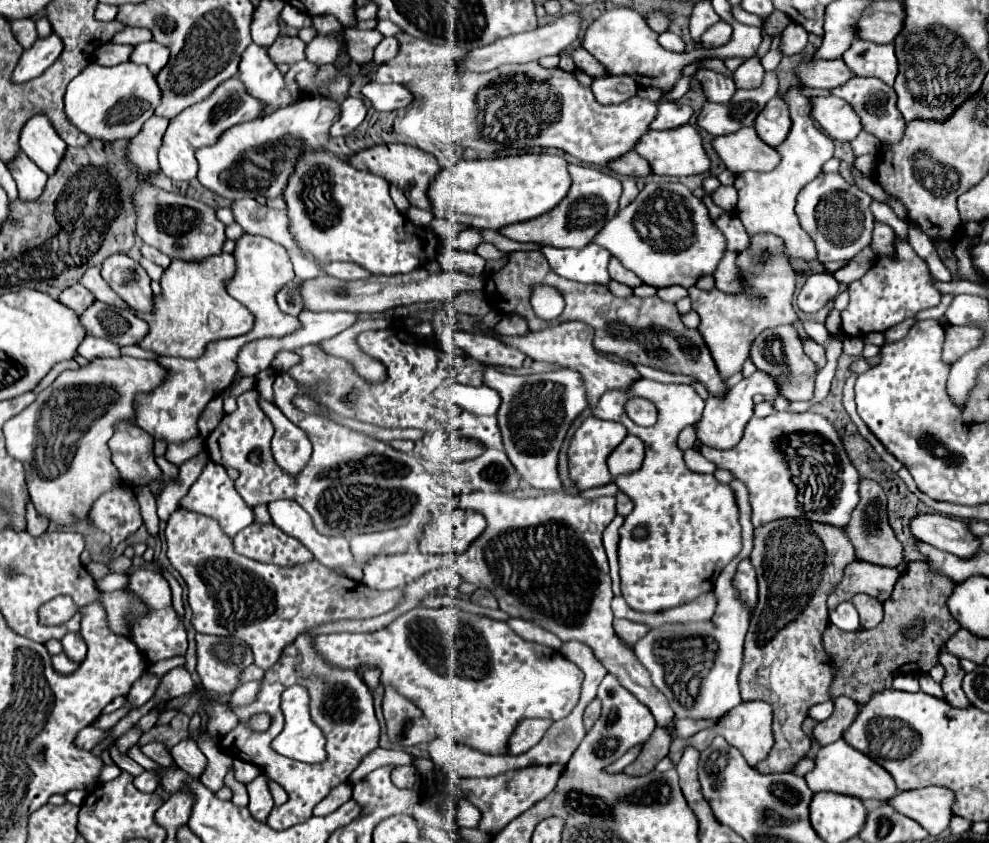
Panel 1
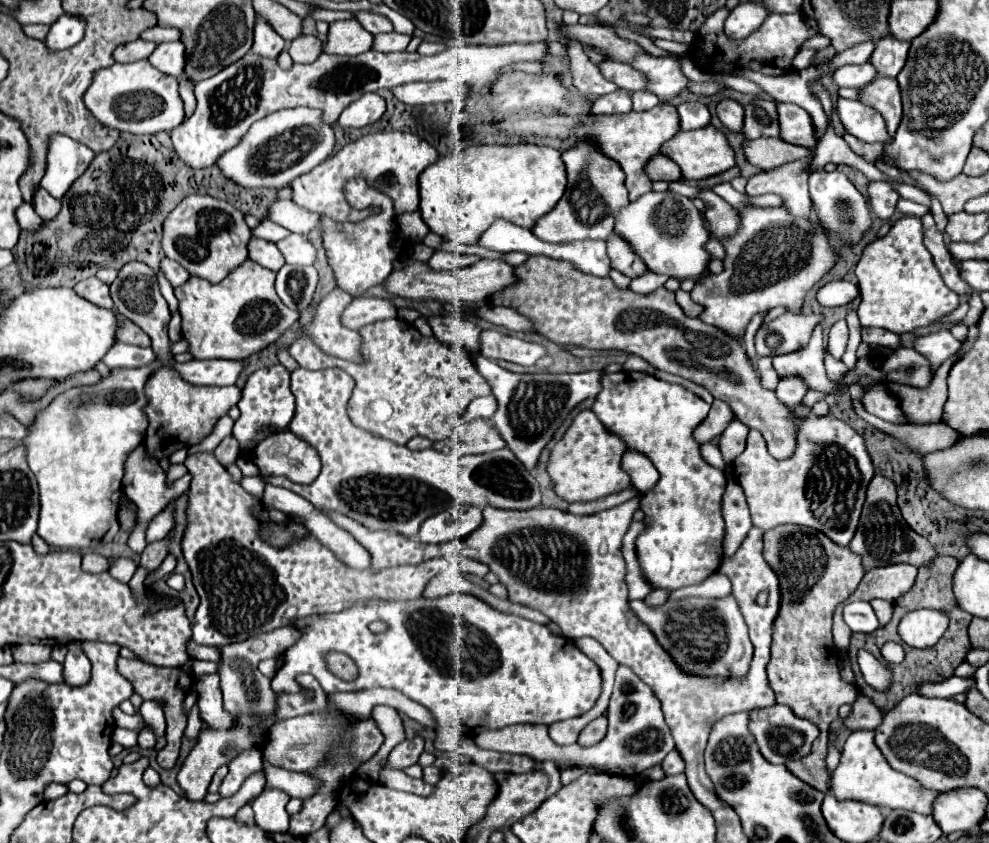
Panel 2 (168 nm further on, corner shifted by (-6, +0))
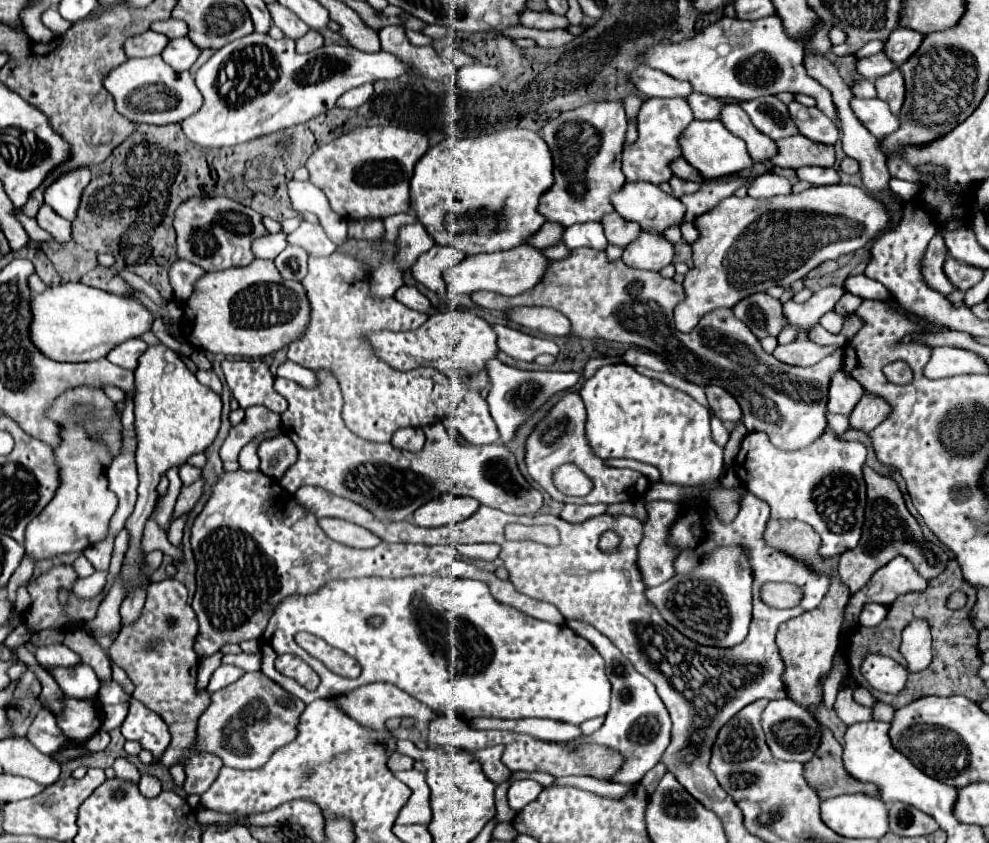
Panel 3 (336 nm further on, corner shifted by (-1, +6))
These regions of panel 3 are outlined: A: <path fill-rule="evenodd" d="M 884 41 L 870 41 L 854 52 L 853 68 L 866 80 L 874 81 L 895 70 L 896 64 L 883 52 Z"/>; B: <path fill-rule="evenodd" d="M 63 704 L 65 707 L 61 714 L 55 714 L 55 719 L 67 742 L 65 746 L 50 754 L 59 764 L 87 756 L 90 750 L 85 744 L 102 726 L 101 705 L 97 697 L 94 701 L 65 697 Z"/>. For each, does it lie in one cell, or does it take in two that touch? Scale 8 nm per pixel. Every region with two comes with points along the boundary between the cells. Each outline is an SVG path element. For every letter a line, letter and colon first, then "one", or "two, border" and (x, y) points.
A: two, border (882, 51), (858, 57), (855, 60)
B: one

